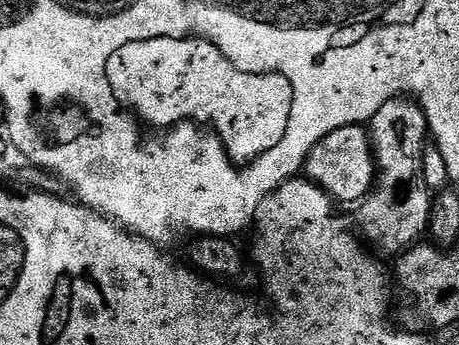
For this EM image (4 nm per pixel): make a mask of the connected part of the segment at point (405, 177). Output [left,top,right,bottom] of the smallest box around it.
[358,96,432,256]

